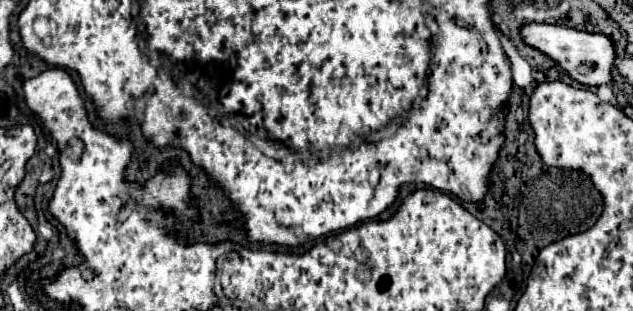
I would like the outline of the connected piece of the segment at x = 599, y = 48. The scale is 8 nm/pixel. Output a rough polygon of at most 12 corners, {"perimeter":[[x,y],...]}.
{"perimeter":[[530,23],[528,45],[584,85],[614,83],[616,45],[562,25]]}

